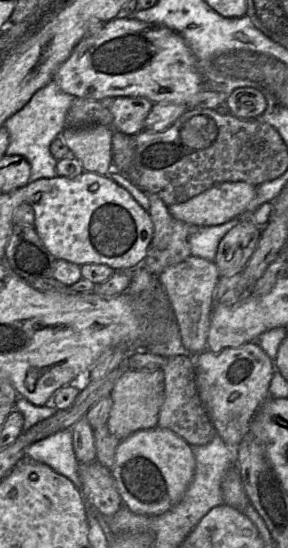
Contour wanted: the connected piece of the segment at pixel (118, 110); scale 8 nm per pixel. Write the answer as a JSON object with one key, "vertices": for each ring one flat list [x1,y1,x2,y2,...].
{"vertices":[[116,97,110,107,113,130,129,136,144,131,145,120,153,103,144,97]]}

